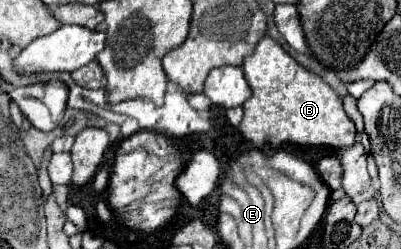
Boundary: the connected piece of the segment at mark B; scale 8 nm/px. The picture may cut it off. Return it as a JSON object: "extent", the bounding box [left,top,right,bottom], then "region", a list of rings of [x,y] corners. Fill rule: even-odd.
{"extent":[239,36,357,152],"region":[[[265,36],[257,44],[255,52],[249,58],[245,58],[243,72],[253,94],[243,104],[243,120],[239,124],[239,132],[243,134],[243,138],[261,148],[261,152],[275,152],[277,150],[275,146],[281,146],[285,142],[307,146],[333,146],[333,148],[347,148],[355,142],[357,128],[353,120],[345,114],[341,98],[335,94],[335,90],[321,76],[299,66],[273,38]]]}

